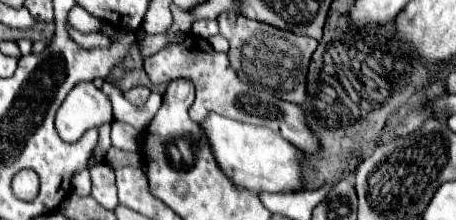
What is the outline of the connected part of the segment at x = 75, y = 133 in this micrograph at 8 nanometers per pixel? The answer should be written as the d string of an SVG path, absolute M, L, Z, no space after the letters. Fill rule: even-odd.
M93 83L75 85L55 116L55 129L65 143L75 143L91 127L113 121L111 101Z

